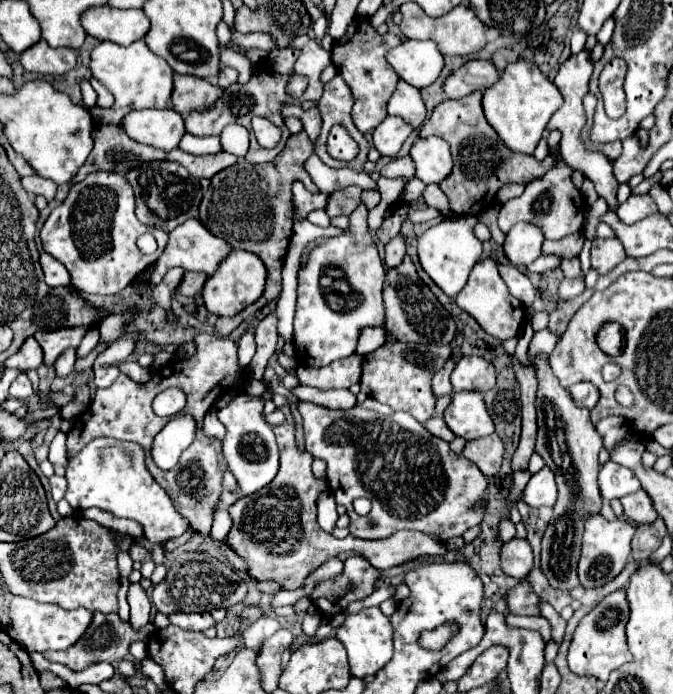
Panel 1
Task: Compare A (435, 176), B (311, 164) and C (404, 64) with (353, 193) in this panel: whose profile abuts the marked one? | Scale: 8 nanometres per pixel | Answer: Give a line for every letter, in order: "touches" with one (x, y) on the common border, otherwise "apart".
A: apart
B: touches (345, 187)
C: apart

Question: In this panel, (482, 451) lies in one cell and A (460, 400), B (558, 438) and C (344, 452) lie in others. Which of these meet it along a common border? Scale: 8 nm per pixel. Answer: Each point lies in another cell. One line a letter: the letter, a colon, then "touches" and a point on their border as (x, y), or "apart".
A: touches (481, 436)
B: apart
C: touches (475, 465)

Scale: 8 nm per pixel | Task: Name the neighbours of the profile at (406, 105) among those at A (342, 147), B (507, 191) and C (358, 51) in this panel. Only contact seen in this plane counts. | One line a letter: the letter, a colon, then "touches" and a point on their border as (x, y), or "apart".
A: apart
B: apart
C: touches (390, 97)

